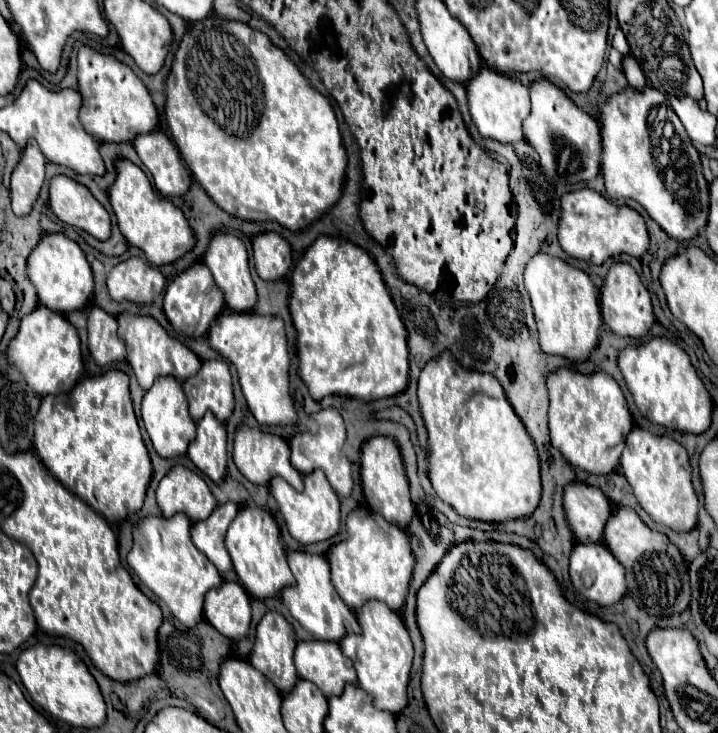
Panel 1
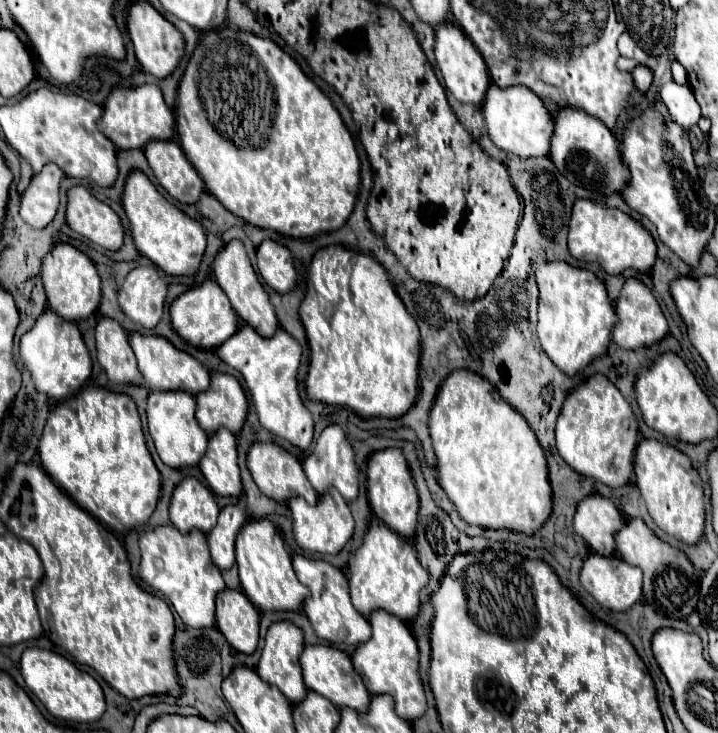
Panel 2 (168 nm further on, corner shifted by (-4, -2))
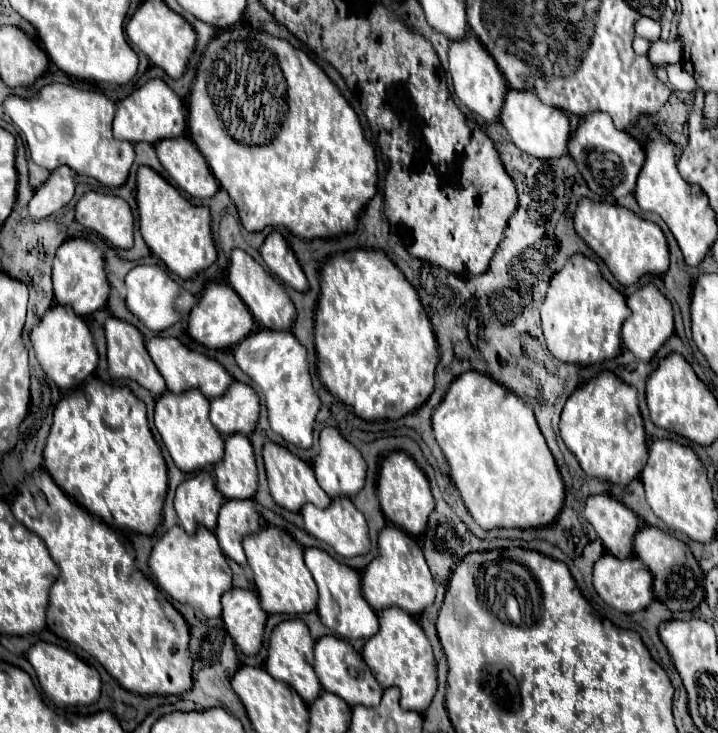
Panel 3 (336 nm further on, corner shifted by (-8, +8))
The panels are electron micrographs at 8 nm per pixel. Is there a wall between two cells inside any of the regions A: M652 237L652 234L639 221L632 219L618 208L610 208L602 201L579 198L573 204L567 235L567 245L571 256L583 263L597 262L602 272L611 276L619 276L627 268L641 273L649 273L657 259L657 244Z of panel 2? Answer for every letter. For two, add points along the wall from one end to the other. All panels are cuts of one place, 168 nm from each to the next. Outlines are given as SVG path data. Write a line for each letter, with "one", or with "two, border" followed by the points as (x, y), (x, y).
A: one

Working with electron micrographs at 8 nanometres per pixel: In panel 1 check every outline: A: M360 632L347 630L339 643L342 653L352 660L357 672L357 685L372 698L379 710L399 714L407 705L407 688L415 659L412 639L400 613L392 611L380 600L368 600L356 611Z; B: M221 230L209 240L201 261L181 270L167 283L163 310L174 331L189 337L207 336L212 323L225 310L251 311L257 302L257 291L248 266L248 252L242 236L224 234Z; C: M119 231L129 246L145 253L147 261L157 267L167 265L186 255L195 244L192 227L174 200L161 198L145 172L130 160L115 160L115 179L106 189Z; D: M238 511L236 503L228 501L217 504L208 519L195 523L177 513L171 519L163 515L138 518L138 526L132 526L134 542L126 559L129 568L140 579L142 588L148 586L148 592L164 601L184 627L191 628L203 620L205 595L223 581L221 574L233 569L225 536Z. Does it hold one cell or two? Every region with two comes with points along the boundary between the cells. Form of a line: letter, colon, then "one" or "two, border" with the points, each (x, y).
A: one
B: two, border (202, 260), (210, 272), (215, 285), (223, 294), (225, 307)
C: one
D: two, border (192, 523), (190, 526), (191, 541), (220, 574)

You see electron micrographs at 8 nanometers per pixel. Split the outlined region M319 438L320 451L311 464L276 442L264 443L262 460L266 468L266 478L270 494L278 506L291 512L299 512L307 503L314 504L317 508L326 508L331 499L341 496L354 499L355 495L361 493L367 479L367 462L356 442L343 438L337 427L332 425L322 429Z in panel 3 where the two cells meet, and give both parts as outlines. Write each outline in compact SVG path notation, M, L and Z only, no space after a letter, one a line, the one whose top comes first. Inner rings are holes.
M332 425L322 429L319 438L320 451L310 464L318 484L331 499L341 496L354 499L355 495L361 493L367 479L367 462L364 461L363 454L357 448L356 442L349 442L343 438L337 427Z
M266 442L262 449L262 460L266 468L270 494L278 506L291 512L299 512L307 503L314 504L317 508L326 508L331 503L331 498L318 484L313 467L288 451L287 448L276 442Z

